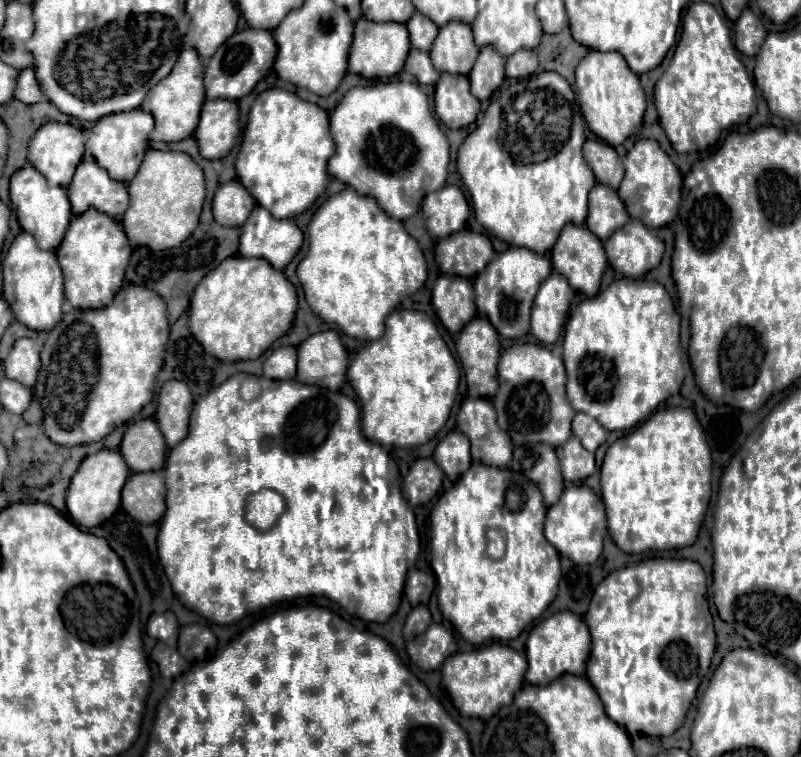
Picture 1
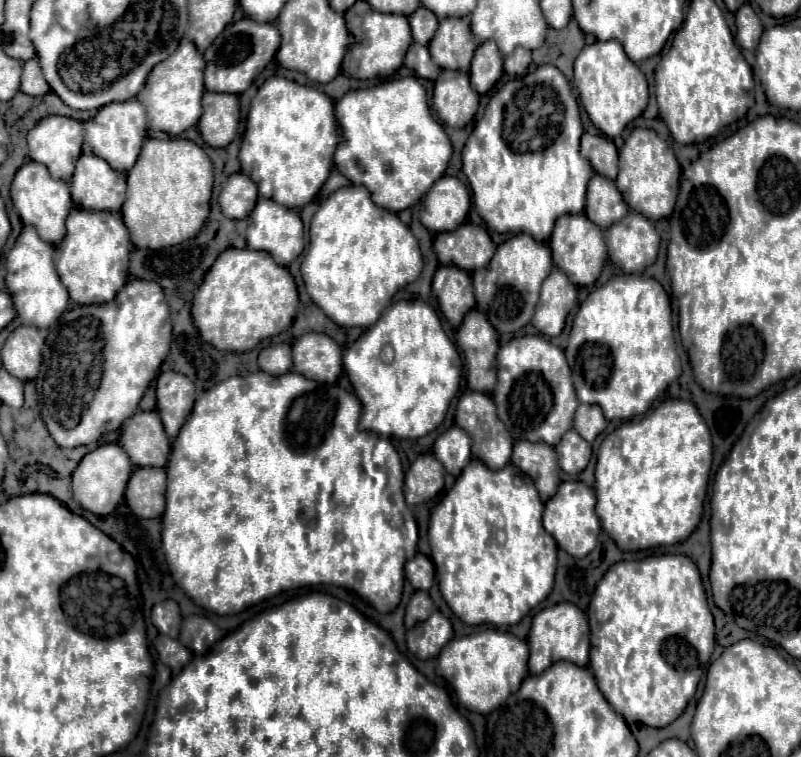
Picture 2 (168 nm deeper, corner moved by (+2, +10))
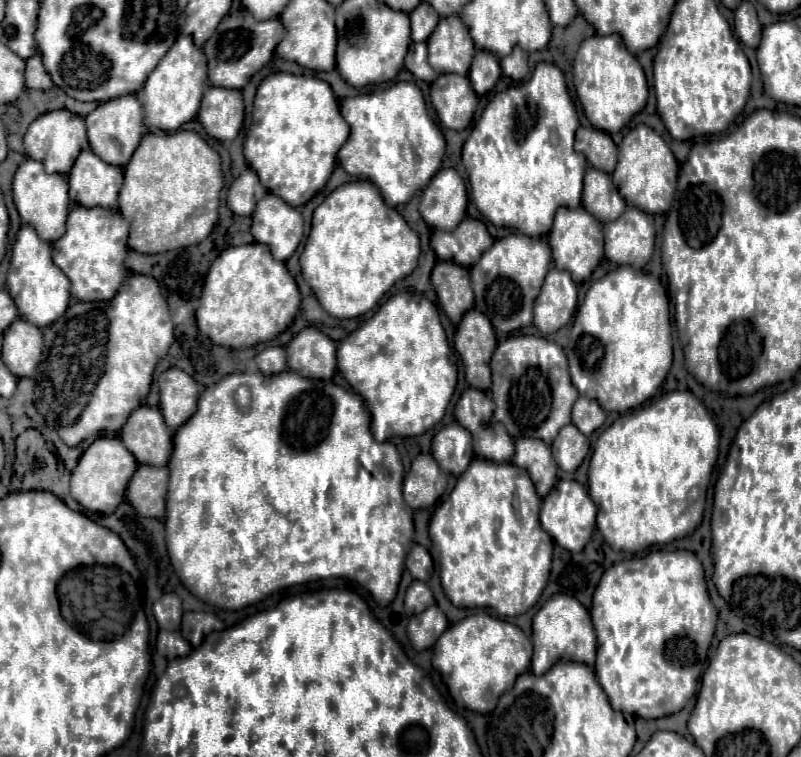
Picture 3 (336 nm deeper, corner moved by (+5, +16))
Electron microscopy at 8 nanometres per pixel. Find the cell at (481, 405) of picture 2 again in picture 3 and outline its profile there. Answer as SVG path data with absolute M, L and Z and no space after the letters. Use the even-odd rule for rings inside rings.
M465 390L455 406L455 418L471 432L477 456L493 462L511 462L513 438L505 432L503 424L493 422L493 400L487 392Z

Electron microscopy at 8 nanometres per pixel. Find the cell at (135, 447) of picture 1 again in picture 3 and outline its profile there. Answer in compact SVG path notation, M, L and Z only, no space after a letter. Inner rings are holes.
M151 406L133 410L121 430L121 440L139 464L149 466L165 466L173 450L173 434L167 428L159 408Z

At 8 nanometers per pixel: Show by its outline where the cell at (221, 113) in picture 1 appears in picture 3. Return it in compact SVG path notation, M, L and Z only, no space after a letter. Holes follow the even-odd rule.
M209 86L201 100L197 118L209 136L217 140L233 140L239 134L245 118L241 90Z

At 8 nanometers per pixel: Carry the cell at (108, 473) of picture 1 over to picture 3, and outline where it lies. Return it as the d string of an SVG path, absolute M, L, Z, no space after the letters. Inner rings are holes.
M97 438L81 456L77 468L71 476L71 498L77 500L89 512L103 512L113 514L119 502L125 496L127 482L131 480L133 472L137 470L135 456L121 444L119 438Z

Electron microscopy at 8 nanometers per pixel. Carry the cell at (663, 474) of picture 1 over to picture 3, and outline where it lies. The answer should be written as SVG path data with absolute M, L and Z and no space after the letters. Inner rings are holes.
M673 390L659 400L623 414L595 442L589 464L589 496L597 504L597 528L613 550L641 552L653 544L667 544L689 536L703 520L706 490L719 456L719 434L707 408L693 392Z

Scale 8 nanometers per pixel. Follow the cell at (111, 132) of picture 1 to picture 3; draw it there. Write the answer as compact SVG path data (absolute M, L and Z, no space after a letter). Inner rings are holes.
M133 94L119 96L115 100L101 102L85 118L85 124L87 124L87 138L91 144L91 150L113 166L125 166L131 160L143 136L143 108Z

